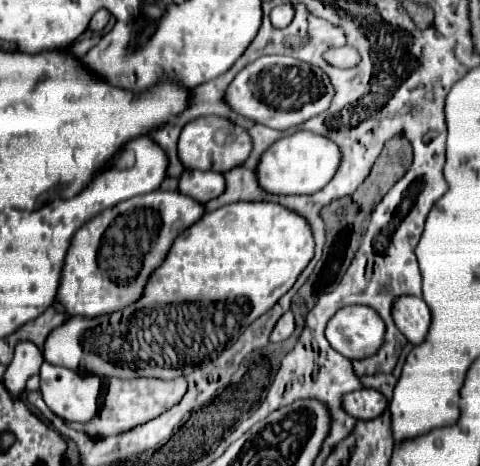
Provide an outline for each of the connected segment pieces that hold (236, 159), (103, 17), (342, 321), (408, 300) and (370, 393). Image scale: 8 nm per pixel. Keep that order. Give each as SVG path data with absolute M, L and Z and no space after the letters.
M199 117L191 123L187 123L179 135L177 141L177 153L185 169L201 169L201 171L227 171L239 165L243 159L247 159L251 151L251 139L247 137L247 131L239 125L233 125L231 121L223 117Z
M101 9L101 11L97 11L95 15L93 15L93 19L91 19L91 25L89 25L89 29L91 31L101 31L105 25L107 25L107 21L109 21L109 11L105 11L105 9Z
M363 305L341 307L327 323L325 337L347 359L373 355L383 343L385 325L381 317Z
M405 295L405 297L397 297L391 309L393 321L397 325L397 329L413 343L419 345L427 331L429 331L429 321L431 321L431 313L427 303L421 297L415 295Z
M359 389L343 395L343 409L355 419L375 419L387 407L387 399L375 389Z

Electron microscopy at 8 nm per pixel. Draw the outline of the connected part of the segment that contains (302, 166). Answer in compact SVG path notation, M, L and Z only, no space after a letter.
M297 131L293 135L285 135L279 141L275 141L259 159L257 163L257 179L259 185L267 193L277 193L277 195L309 195L335 175L335 167L339 165L339 149L333 141L327 141L325 137L319 137L315 133L307 131Z

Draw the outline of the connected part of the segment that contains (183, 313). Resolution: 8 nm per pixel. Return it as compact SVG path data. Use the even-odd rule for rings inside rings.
M237 201L235 205L225 205L205 213L175 239L165 261L149 275L139 301L117 313L69 317L49 333L43 345L43 357L51 365L75 371L95 365L97 377L175 379L187 365L195 363L195 357L201 357L201 351L205 351L207 357L217 357L225 347L233 345L241 331L267 313L293 287L311 257L313 235L307 221L297 213L267 201Z

